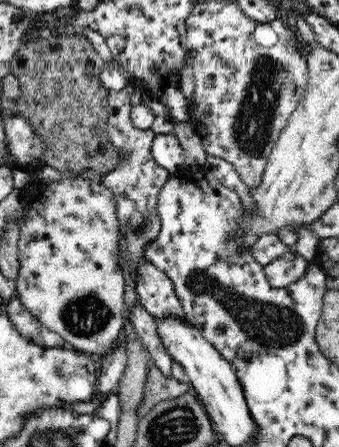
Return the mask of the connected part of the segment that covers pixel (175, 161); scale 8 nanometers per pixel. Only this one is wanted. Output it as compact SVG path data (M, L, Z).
M156 134L151 146L154 161L169 173L186 167L183 148L175 134Z

